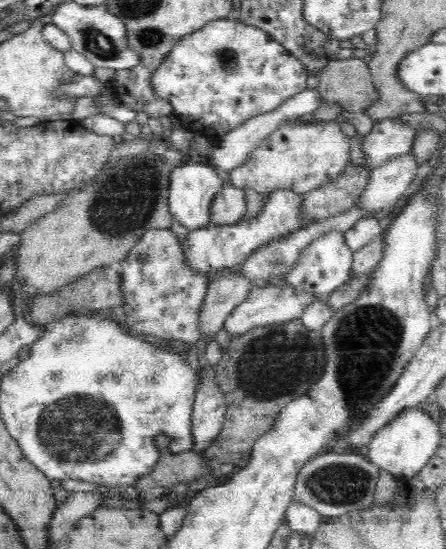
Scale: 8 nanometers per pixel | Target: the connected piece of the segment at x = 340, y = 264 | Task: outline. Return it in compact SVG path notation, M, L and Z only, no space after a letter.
M330 231L312 240L299 253L298 263L285 275L286 285L323 297L350 280L353 251L345 242L342 231Z

